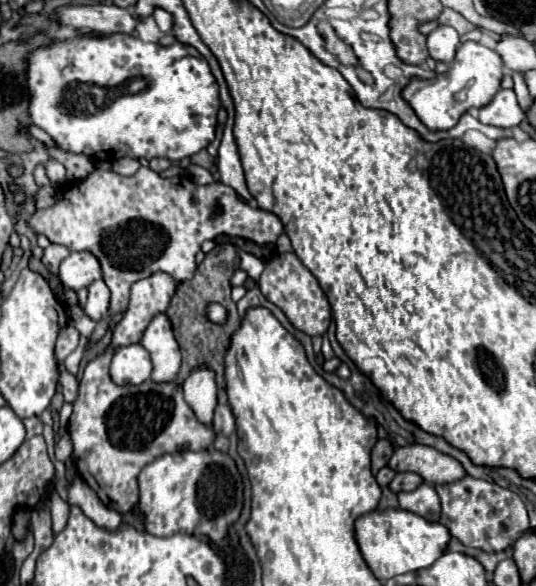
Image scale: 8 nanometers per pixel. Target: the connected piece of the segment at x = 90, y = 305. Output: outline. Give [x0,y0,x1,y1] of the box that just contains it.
[84,280,110,322]

